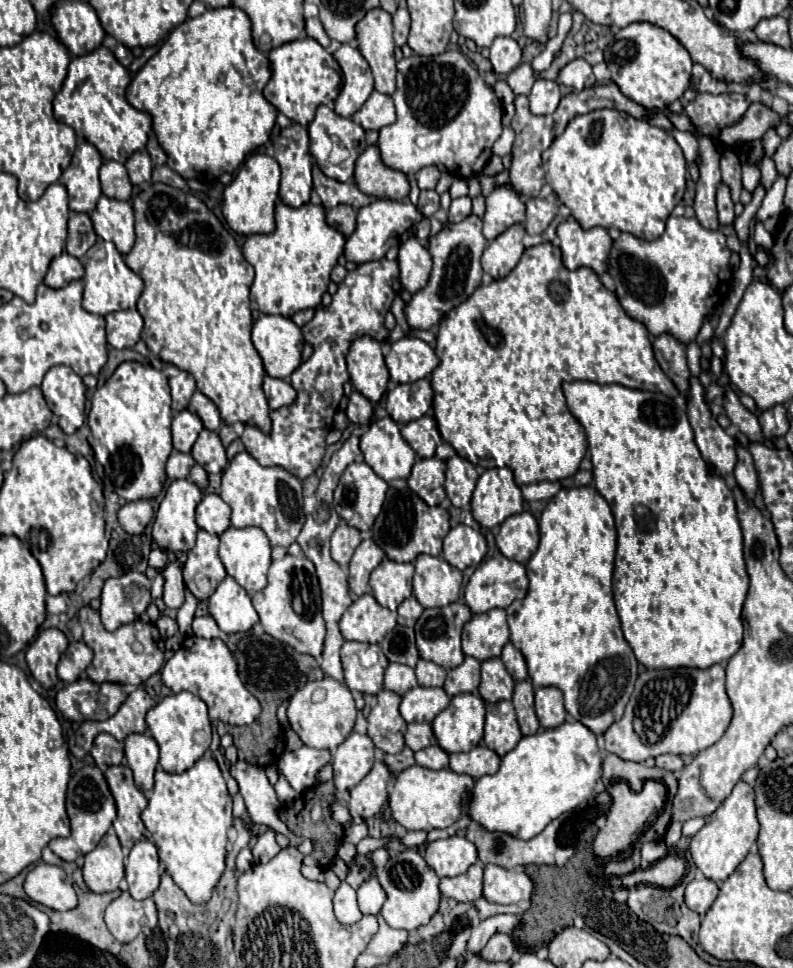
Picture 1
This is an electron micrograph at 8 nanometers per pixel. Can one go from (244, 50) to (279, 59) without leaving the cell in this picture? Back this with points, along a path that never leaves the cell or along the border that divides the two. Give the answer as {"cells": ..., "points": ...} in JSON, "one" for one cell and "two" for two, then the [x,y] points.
{"cells":"two","points":[[268,55],[271,76],[263,93],[264,98],[270,104],[273,104],[279,113]]}

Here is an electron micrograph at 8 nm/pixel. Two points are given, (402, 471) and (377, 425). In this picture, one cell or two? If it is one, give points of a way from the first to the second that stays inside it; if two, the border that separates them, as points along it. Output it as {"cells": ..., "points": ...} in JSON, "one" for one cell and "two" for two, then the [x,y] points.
{"cells":"one","points":[[397,469]]}

